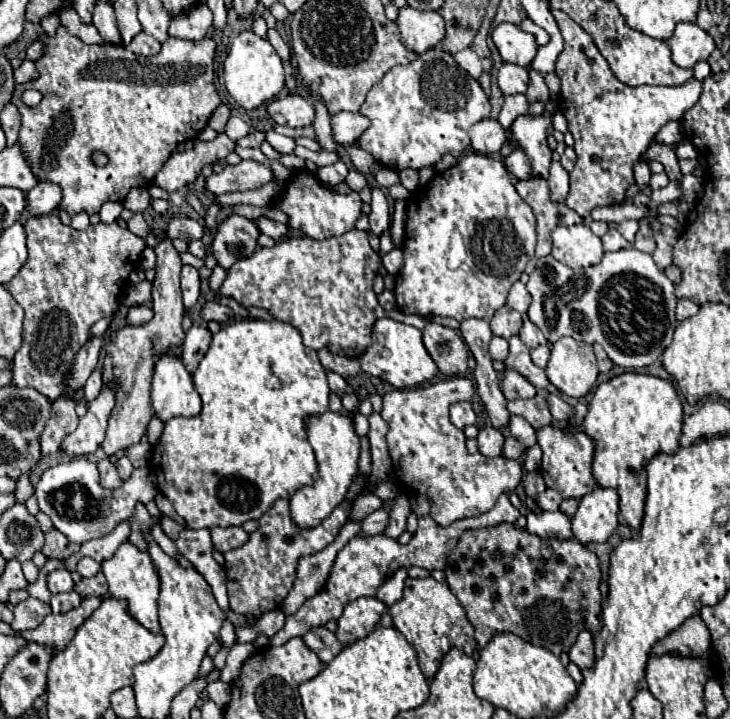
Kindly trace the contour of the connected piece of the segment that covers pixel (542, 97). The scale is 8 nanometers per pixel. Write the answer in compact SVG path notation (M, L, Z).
M530 69L530 85L528 85L528 91L526 91L526 99L528 99L528 103L548 101L550 99L546 83L544 83L544 77L540 73L532 71L532 69Z

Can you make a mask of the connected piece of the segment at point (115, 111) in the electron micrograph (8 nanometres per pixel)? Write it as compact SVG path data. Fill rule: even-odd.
M64 25L58 27L54 37L40 35L46 43L44 55L36 61L40 77L36 81L16 85L12 103L22 113L22 129L18 143L24 147L26 159L38 177L38 181L58 183L64 191L60 209L76 215L86 211L98 213L106 201L124 201L132 187L150 187L156 173L172 155L178 143L196 139L208 125L212 111L220 105L220 97L214 87L214 41L202 39L198 43L170 37L162 51L154 57L142 57L128 51L124 45L86 45L76 35L68 33ZM36 89L44 97L36 107L22 103L22 93ZM92 151L104 151L108 155L106 167L96 167L90 161Z

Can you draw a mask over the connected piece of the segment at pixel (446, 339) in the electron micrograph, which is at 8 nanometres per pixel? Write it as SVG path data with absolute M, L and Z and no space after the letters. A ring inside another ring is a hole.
M428 321L422 329L422 339L424 347L428 349L428 355L432 357L442 375L456 377L466 373L468 347L454 329L444 327L436 321Z

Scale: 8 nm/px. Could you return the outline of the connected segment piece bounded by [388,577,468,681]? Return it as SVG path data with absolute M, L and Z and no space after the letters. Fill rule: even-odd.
M408 577L404 583L404 597L400 601L396 601L388 609L388 613L392 617L394 627L408 639L408 643L414 645L424 677L428 681L432 681L444 655L450 651L450 647L456 647L456 641L450 637L450 629L456 623L462 623L462 627L464 627L464 623L468 623L462 605L450 593L446 583L438 583L434 577L426 577L426 579ZM448 639L450 639L450 647L448 647Z

